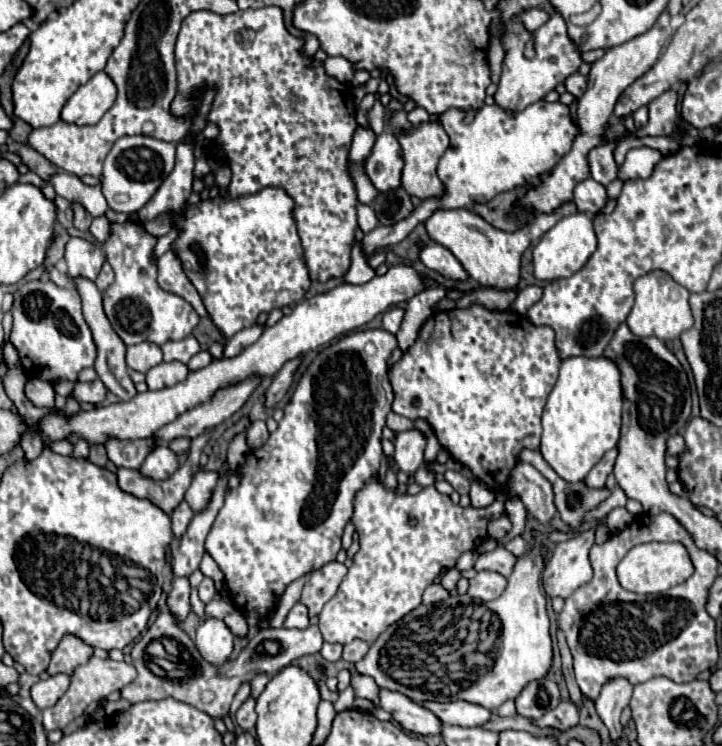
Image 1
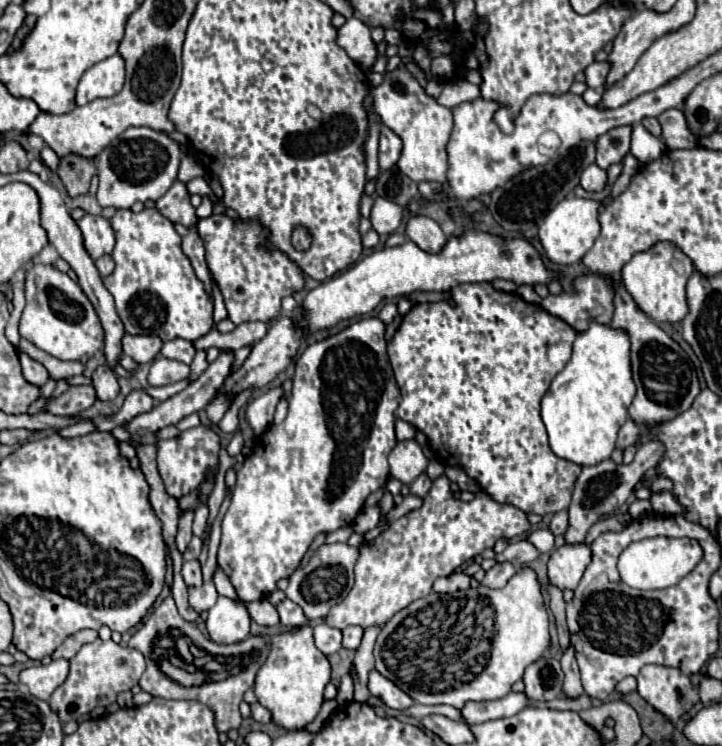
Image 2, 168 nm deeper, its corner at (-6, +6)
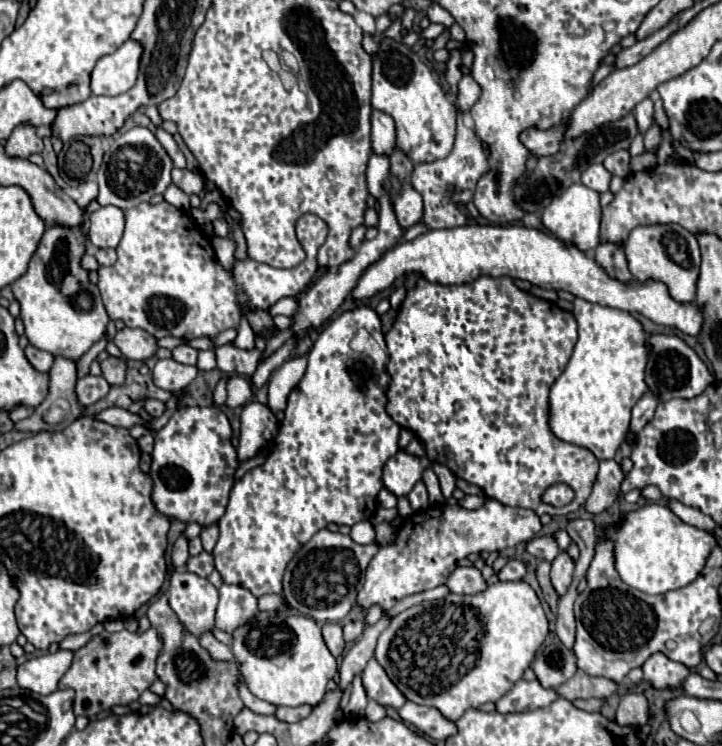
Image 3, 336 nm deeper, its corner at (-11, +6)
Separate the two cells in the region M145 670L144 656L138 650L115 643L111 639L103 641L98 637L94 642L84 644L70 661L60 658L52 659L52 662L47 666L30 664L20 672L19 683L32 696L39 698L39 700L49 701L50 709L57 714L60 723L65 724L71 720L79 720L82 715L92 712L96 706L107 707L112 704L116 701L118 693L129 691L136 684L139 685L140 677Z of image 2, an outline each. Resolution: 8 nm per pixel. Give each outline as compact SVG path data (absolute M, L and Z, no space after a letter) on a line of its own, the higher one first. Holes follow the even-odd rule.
M98 637L94 642L84 644L69 661L68 678L50 697L50 709L57 714L61 724L77 721L82 715L92 712L96 706L107 707L112 704L118 693L139 685L145 670L144 656L138 650L115 643L111 639L103 641Z
M52 659L47 666L30 664L19 675L19 683L29 694L39 700L49 701L50 697L68 678L69 660Z

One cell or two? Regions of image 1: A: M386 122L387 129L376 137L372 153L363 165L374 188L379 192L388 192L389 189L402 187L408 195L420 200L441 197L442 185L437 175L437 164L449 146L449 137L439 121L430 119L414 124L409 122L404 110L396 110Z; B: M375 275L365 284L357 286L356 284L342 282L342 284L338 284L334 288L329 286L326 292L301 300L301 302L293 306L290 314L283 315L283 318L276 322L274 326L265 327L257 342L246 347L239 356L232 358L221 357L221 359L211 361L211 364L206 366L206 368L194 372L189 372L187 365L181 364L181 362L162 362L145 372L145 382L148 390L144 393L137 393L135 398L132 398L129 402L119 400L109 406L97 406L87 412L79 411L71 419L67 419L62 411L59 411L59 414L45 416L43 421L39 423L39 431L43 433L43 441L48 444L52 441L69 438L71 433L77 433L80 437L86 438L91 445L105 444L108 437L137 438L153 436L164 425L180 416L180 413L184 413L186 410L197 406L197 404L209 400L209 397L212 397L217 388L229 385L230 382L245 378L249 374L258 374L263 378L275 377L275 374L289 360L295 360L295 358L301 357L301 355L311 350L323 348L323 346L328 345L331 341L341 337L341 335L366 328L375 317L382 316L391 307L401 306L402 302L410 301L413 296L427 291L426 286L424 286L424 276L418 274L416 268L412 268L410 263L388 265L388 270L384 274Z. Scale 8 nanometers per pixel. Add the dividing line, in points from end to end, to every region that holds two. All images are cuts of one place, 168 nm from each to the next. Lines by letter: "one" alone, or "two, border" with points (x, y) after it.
A: two, border (387, 128), (395, 135), (403, 157), (403, 165), (400, 168), (399, 175), (401, 186)
B: two, border (189, 372), (182, 380), (167, 387), (148, 390)

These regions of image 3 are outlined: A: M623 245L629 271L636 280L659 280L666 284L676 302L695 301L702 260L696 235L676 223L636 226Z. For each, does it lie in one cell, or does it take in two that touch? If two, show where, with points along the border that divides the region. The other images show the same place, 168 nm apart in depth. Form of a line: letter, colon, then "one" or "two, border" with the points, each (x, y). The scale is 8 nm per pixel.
A: one

